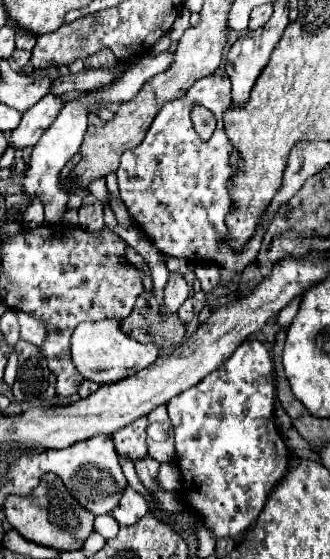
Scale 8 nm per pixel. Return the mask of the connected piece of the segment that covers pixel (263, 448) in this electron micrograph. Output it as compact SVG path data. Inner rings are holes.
M246 340L244 344L240 344L232 356L228 360L224 360L224 364L220 364L220 368L216 372L210 372L208 378L204 378L200 384L188 388L184 394L174 396L168 402L168 414L174 426L174 434L176 434L176 462L182 470L184 476L184 488L182 488L182 498L188 504L188 508L196 510L198 516L202 518L202 522L208 526L208 530L214 534L214 538L222 538L222 536L230 536L236 538L240 536L262 512L268 492L272 490L272 486L286 474L286 466L288 466L288 448L282 440L282 434L278 432L276 424L274 424L274 366L270 360L270 354L266 350L266 346L260 340Z

